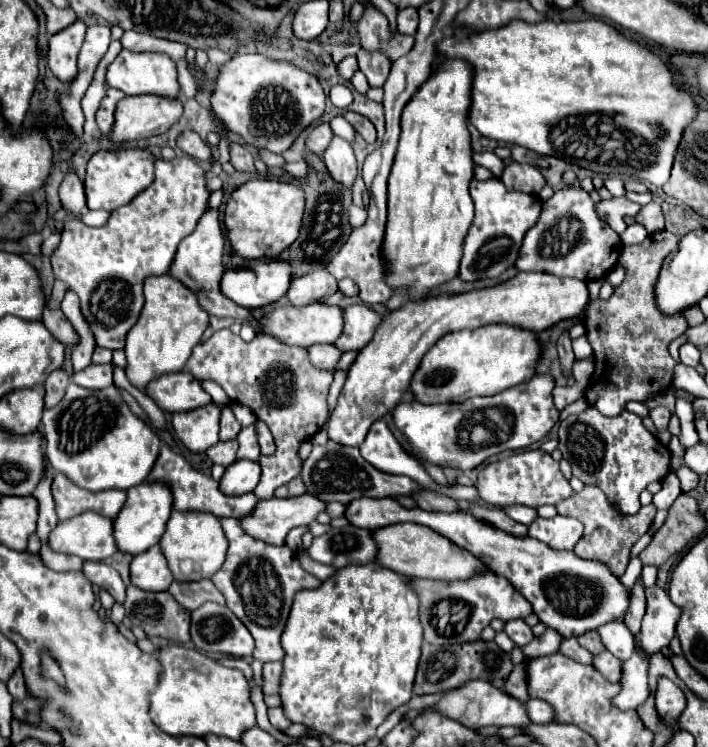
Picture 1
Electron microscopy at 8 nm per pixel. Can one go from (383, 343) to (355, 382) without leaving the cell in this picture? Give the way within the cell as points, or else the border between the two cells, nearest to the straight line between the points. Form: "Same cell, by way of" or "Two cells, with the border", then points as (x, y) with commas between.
Same cell, by way of (373, 367)

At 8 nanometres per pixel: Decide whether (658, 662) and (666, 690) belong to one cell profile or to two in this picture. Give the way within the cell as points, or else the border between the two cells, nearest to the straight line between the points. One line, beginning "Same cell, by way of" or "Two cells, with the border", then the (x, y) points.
Two cells, with the border (655, 693), (657, 690), (659, 679), (663, 677), (668, 678), (668, 680), (671, 680), (674, 684), (676, 684), (676, 686), (680, 687)

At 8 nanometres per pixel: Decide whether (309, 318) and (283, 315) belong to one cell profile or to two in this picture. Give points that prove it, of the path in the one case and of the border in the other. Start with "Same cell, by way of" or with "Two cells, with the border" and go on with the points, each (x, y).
Same cell, by way of (287, 324)

